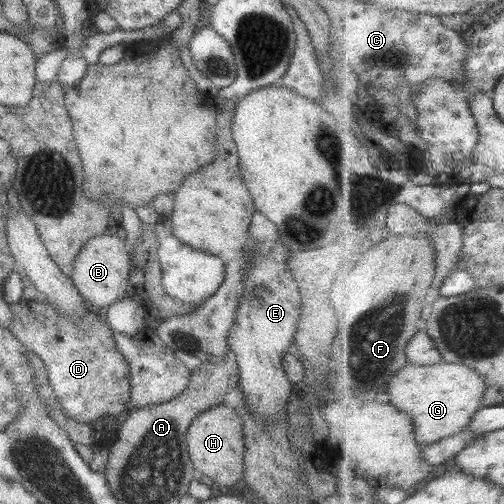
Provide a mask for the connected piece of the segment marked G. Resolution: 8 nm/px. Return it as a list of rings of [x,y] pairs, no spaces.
[[[435,364],[435,366],[411,366],[397,372],[391,382],[389,394],[393,406],[401,408],[413,418],[415,434],[423,446],[435,444],[437,440],[456,435],[467,430],[473,415],[481,409],[484,395],[489,392],[487,378],[481,372],[475,372],[463,364]]]

